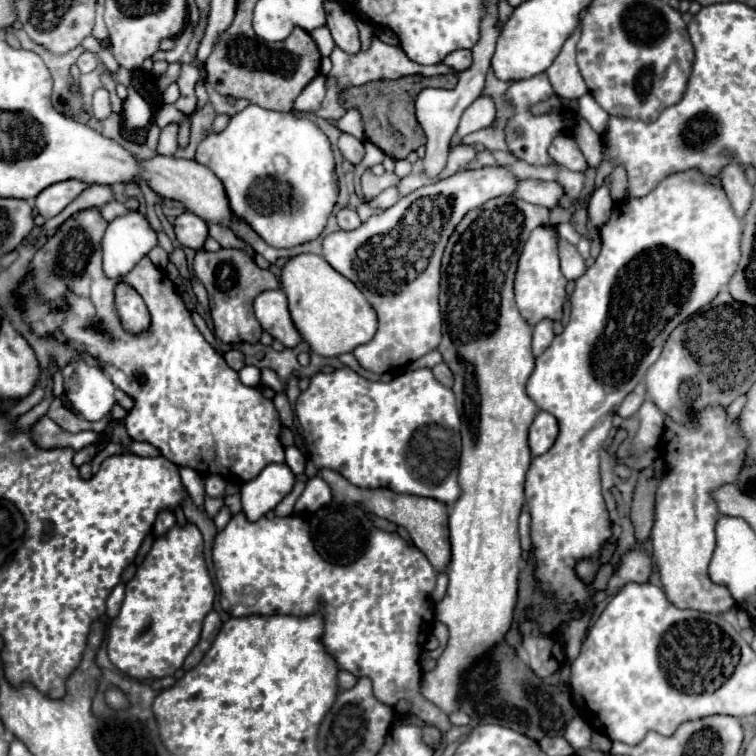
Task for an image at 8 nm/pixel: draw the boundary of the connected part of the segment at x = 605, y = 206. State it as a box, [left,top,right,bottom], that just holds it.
[588,186,612,230]

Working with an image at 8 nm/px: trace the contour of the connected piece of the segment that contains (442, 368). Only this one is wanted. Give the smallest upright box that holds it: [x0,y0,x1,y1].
[432,362,454,388]

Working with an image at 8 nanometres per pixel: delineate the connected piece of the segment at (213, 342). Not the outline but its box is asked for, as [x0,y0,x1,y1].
[191,311,223,354]

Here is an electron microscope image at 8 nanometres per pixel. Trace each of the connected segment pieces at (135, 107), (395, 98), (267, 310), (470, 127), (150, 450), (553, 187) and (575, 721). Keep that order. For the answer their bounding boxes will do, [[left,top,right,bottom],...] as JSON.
[[122,90,152,132],[340,74,458,160],[254,290,300,348],[450,96,496,146],[128,442,162,456],[514,180,564,208],[564,716,592,750]]

